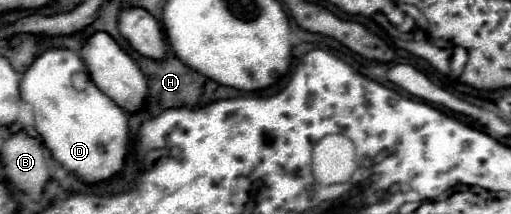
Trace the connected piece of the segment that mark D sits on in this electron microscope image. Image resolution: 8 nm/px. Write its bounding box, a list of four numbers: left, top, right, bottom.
[21,48,129,184]

